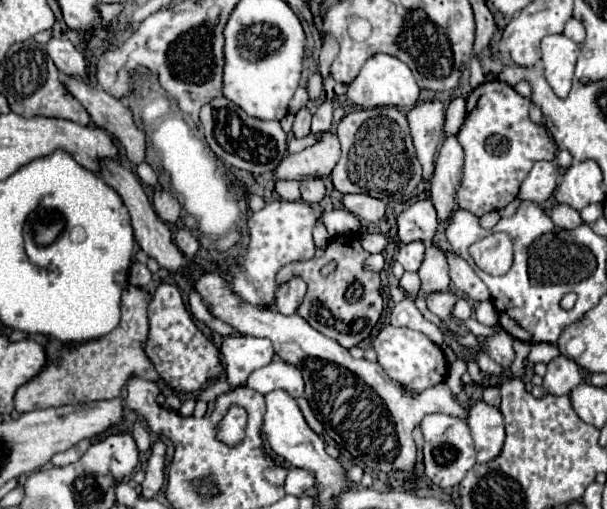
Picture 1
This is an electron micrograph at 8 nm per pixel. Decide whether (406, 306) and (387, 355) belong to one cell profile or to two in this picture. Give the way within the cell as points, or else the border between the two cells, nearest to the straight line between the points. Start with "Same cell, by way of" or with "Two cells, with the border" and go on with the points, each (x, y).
Two cells, with the border (391, 324), (422, 332), (432, 342), (441, 347)

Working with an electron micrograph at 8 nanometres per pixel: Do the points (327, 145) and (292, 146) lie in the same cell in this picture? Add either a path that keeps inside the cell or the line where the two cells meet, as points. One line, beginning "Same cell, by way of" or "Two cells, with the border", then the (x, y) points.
Two cells, with the border (288, 155), (297, 154), (298, 152), (305, 150), (310, 146), (313, 146), (317, 142), (318, 136)

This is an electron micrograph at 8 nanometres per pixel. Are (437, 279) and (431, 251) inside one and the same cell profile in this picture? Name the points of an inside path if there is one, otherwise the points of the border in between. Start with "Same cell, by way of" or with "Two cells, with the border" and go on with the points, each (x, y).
Same cell, by way of (435, 265)

